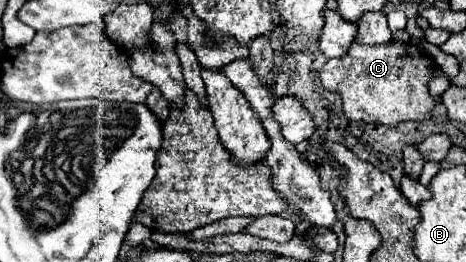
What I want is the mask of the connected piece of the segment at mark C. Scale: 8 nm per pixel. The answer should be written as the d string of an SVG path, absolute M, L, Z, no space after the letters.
M353 41L343 57L329 59L323 65L321 83L331 91L341 93L343 111L349 119L397 125L401 121L423 121L433 115L433 109L441 101L429 93L429 83L437 75L441 75L441 69L413 43L389 41L365 47Z

